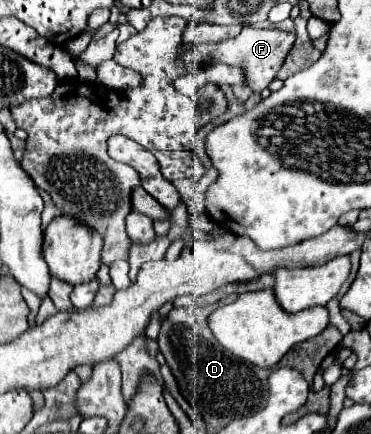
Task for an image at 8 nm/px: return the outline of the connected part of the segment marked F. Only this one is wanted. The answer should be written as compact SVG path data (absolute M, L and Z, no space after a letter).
M244 26L236 38L230 38L230 40L224 40L218 44L200 44L200 46L184 44L184 48L186 48L184 60L188 60L188 62L196 60L196 62L224 62L230 66L244 66L244 70L248 72L246 84L254 92L262 92L280 72L290 48L292 48L292 34L276 30L276 28Z

